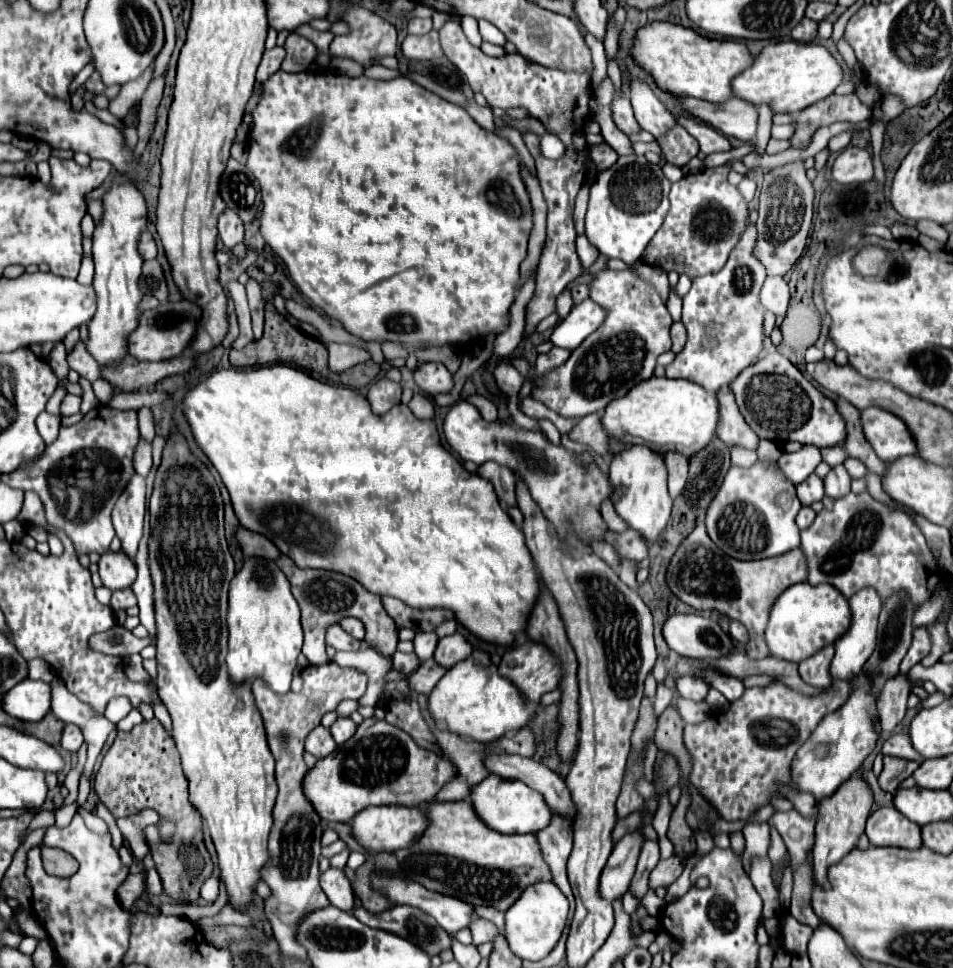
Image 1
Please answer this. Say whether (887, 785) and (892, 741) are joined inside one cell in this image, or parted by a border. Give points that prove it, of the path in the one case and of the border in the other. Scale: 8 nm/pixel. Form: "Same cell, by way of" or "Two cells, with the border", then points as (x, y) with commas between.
Two cells, with the border (885, 755), (896, 756), (897, 758), (906, 758), (907, 760), (916, 760), (920, 763)

